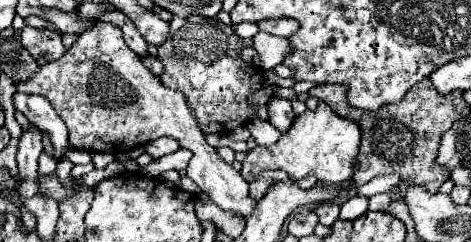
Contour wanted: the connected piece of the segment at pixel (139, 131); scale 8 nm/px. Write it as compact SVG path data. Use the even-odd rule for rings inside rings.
M99 22L83 32L59 60L41 66L33 78L17 84L17 90L45 96L67 124L69 144L77 150L107 152L111 146L113 152L127 152L159 136L171 136L179 140L181 148L193 152L187 176L209 194L219 208L249 216L257 204L249 198L243 176L231 164L223 162L217 150L205 142L185 96L165 88L159 78L143 66L115 24Z

